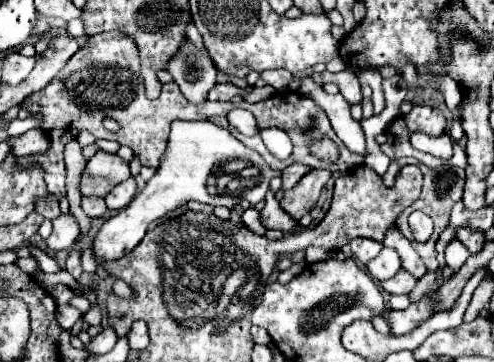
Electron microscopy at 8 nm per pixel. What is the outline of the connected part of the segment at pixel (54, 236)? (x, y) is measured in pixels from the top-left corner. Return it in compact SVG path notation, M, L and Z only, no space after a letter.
M71 213L69 215L59 215L57 219L53 219L53 233L47 239L47 247L51 251L71 249L77 235L79 235L79 225L77 225L75 217Z

